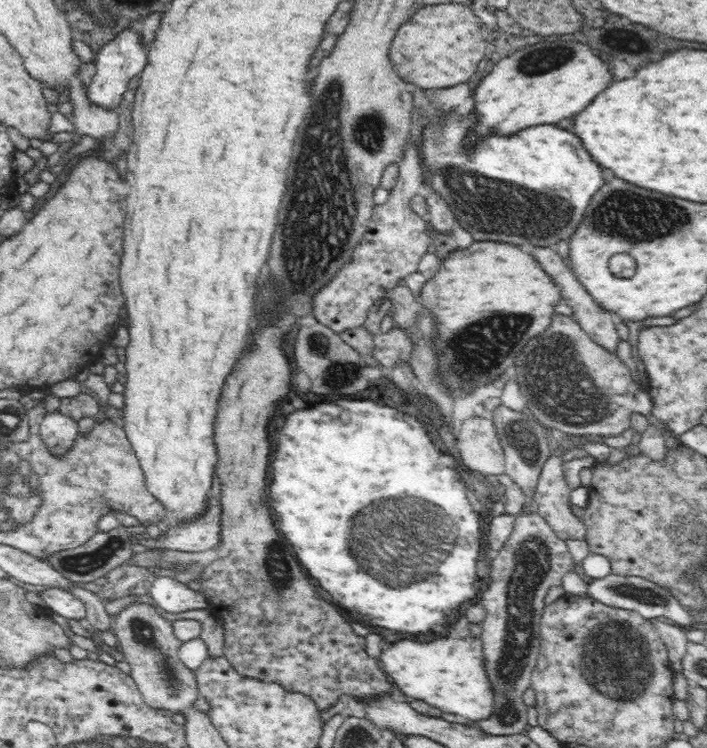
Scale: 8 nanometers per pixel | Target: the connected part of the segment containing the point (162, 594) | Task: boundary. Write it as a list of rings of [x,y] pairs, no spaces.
[[[172,577],[158,578],[148,594],[161,609],[168,613],[178,614],[210,608],[208,599],[202,591],[196,591]]]

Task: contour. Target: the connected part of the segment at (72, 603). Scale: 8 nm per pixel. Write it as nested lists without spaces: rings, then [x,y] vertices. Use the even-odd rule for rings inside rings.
[[[47,588],[39,592],[44,605],[58,616],[69,620],[86,619],[88,611],[85,605],[65,590],[59,588]]]

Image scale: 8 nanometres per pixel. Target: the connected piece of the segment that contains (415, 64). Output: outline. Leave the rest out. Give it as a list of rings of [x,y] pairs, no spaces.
[[[460,3],[420,8],[410,22],[406,22],[390,46],[389,58],[404,80],[426,88],[446,89],[472,78],[478,62],[484,58],[486,40],[480,34],[478,18],[468,5]]]

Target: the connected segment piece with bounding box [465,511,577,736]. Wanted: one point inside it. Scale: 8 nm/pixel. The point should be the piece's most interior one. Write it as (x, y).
(514, 604)

